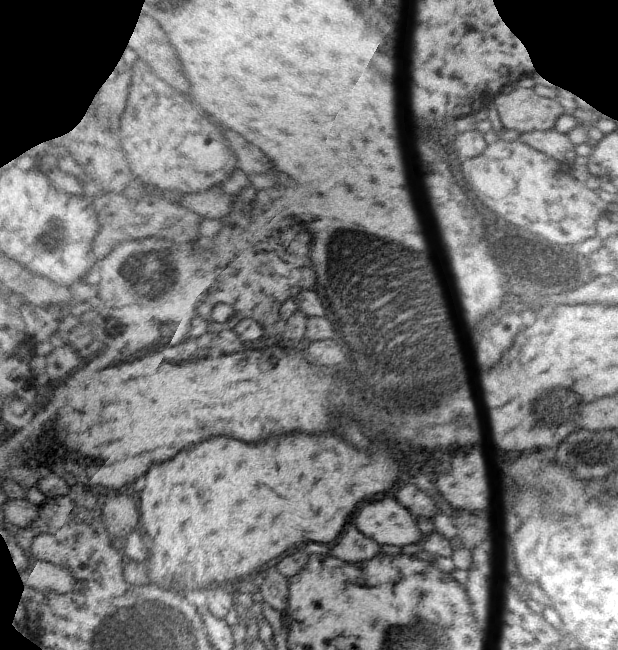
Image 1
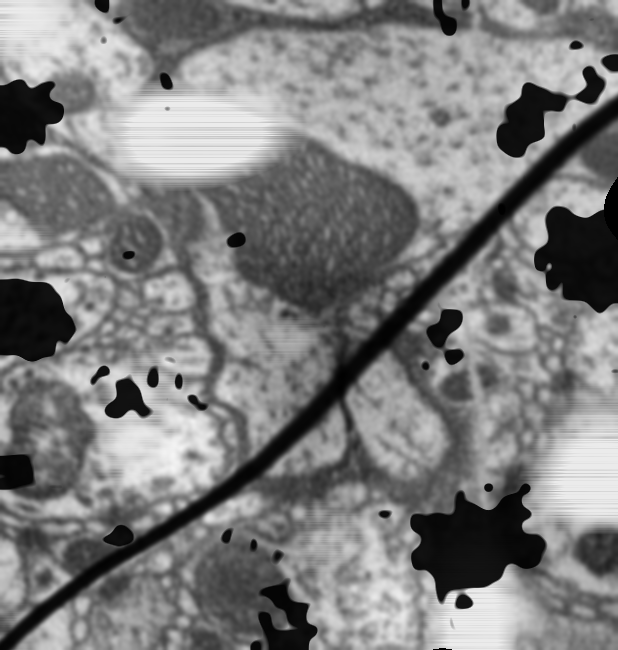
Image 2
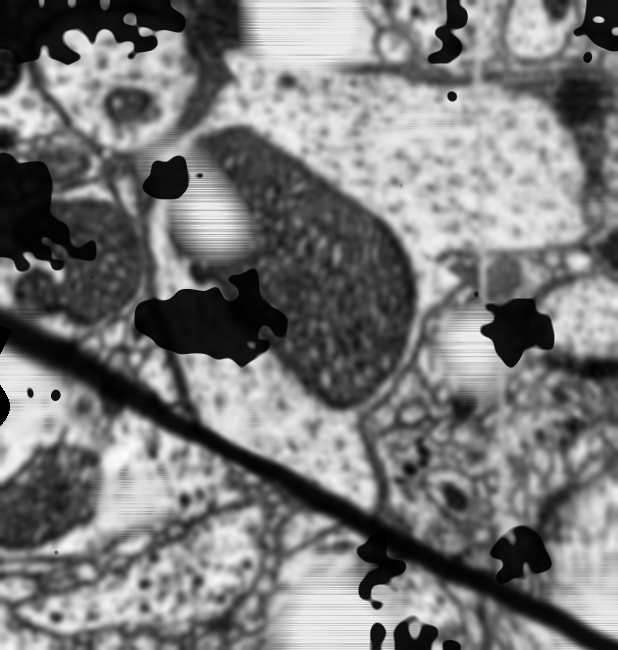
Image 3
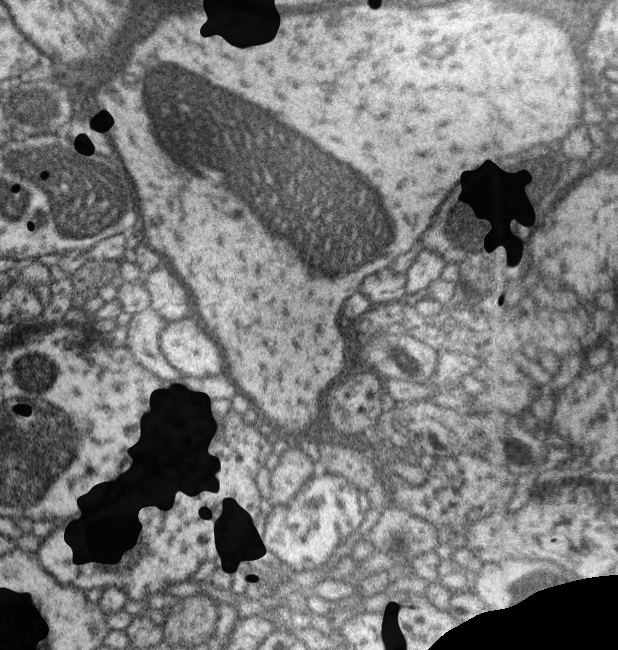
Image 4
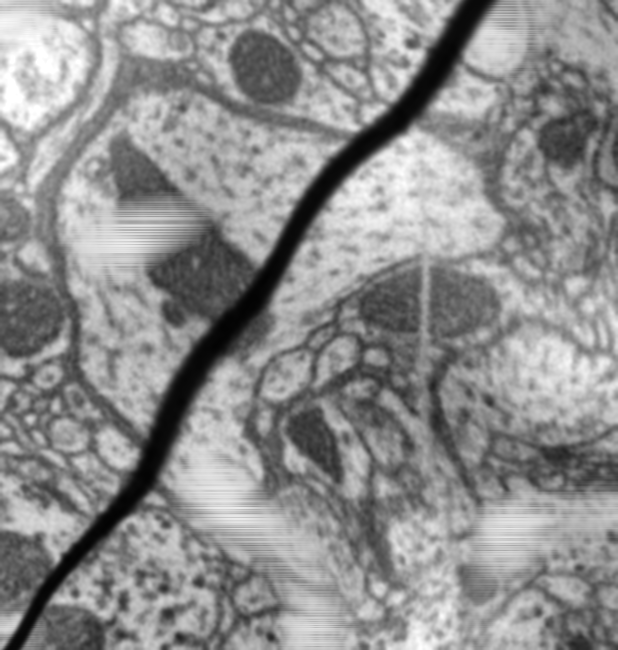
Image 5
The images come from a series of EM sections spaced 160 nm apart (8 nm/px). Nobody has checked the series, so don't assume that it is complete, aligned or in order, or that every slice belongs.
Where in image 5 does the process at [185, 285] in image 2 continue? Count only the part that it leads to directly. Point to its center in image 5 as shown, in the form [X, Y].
[123, 453]

